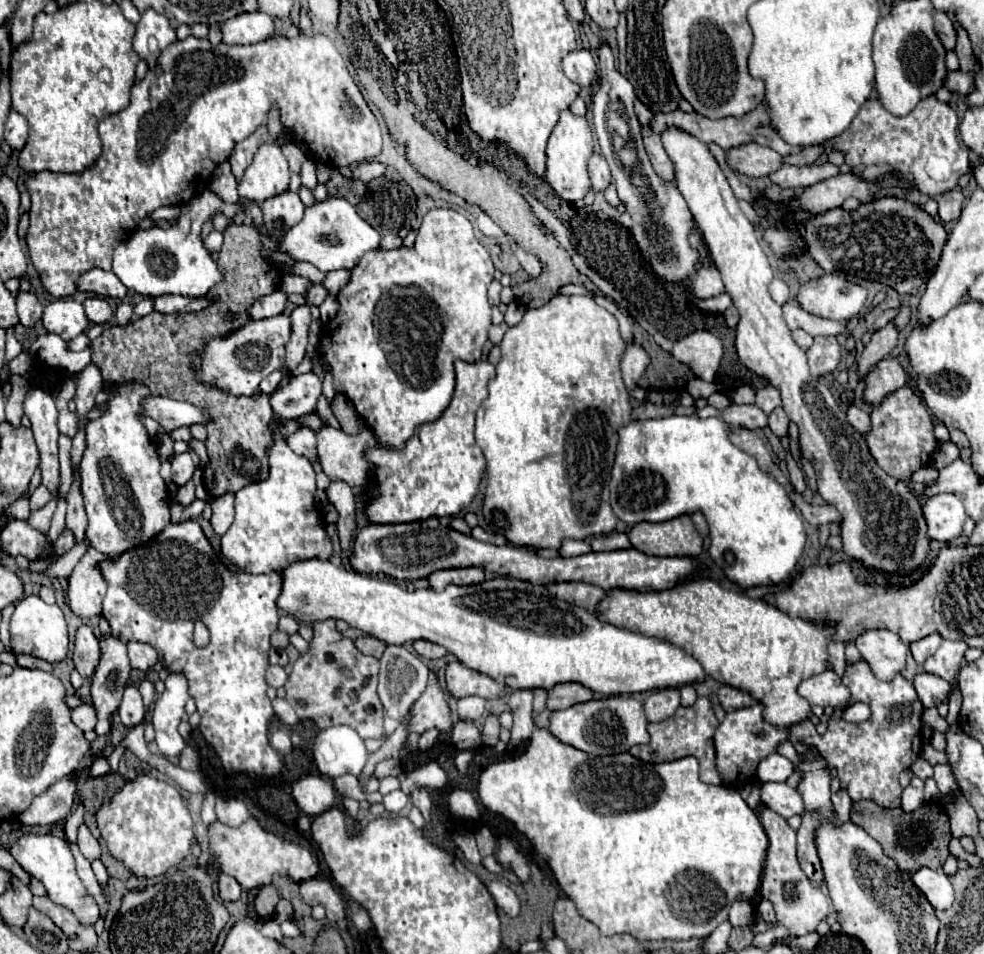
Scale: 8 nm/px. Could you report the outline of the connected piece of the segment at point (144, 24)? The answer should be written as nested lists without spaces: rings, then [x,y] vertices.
[[[153,8],[141,14],[141,20],[137,22],[137,34],[133,38],[133,48],[139,54],[139,58],[147,60],[149,68],[155,66],[159,52],[163,52],[173,40],[175,28],[163,14],[155,12]]]

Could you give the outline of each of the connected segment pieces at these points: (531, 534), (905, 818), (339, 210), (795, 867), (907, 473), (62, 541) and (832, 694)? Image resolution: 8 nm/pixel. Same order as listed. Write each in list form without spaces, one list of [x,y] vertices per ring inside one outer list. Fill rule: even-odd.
[[[553,296],[545,306],[527,310],[523,320],[517,326],[511,326],[505,332],[505,338],[501,342],[501,362],[497,364],[497,376],[489,382],[489,396],[483,400],[483,404],[477,410],[477,424],[475,424],[475,440],[477,446],[483,450],[487,458],[487,490],[483,500],[483,516],[487,526],[495,534],[503,534],[509,538],[515,546],[539,546],[539,548],[559,548],[563,538],[575,538],[583,540],[585,536],[603,536],[611,534],[617,524],[617,516],[611,510],[609,504],[609,474],[615,458],[615,446],[617,446],[617,428],[631,422],[631,404],[629,394],[625,390],[619,360],[625,352],[625,342],[619,334],[619,322],[617,318],[601,308],[593,298],[589,296]]]
[[[859,800],[853,802],[851,806],[851,820],[861,826],[863,830],[867,830],[881,846],[883,852],[895,860],[895,864],[909,872],[909,870],[917,870],[917,866],[929,866],[929,868],[941,868],[949,850],[949,818],[943,810],[941,804],[933,802],[933,804],[925,804],[921,808],[917,808],[915,812],[903,812],[901,808],[889,810],[889,808],[881,808],[871,800]]]
[[[331,196],[305,210],[303,220],[279,242],[279,250],[289,252],[293,260],[307,260],[315,264],[321,272],[331,272],[339,268],[353,268],[365,252],[379,248],[379,244],[381,234],[369,226],[345,198]]]
[[[765,808],[761,814],[761,824],[767,832],[769,838],[769,848],[767,848],[767,860],[765,860],[765,870],[763,870],[763,882],[761,882],[761,896],[769,900],[775,906],[777,912],[777,922],[789,928],[789,934],[809,934],[815,932],[817,924],[827,918],[831,912],[831,900],[825,896],[817,886],[805,878],[805,872],[801,870],[795,850],[795,830],[789,828],[787,820],[775,814],[773,810]]]
[[[903,384],[899,390],[887,394],[881,404],[871,410],[871,430],[865,434],[867,446],[875,462],[893,478],[909,480],[913,472],[931,464],[937,438],[933,434],[933,416],[913,384]]]
[[[65,530],[65,532],[55,540],[55,544],[53,544],[53,554],[55,554],[55,556],[63,556],[63,554],[69,552],[73,546],[75,546],[73,534],[69,534],[69,530]]]
[[[823,670],[821,674],[809,676],[801,680],[799,694],[811,704],[811,706],[845,706],[849,700],[849,688],[843,684],[843,680],[831,670]]]

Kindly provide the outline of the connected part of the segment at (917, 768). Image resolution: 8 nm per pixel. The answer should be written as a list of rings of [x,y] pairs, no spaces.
[[[919,758],[919,760],[911,766],[911,770],[913,770],[913,774],[915,774],[917,778],[921,778],[921,780],[933,776],[933,766],[931,766],[927,760],[923,760],[923,758]]]

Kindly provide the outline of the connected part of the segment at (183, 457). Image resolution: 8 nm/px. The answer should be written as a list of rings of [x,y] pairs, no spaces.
[[[183,452],[183,454],[175,454],[173,460],[171,460],[171,472],[173,472],[173,482],[177,486],[183,486],[191,480],[193,472],[195,472],[195,464],[191,460],[191,454],[189,452]]]

